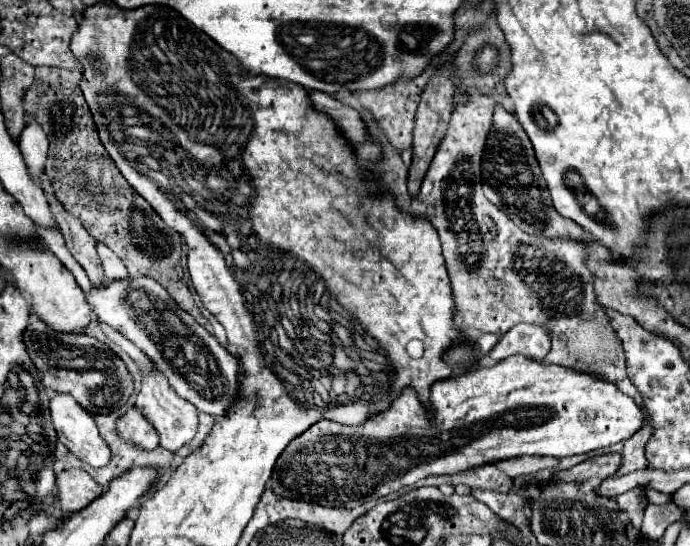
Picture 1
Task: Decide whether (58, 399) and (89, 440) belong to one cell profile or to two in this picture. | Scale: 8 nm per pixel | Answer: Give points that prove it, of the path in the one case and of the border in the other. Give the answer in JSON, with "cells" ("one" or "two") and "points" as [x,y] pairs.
{"cells":"one","points":[[79,421]]}

